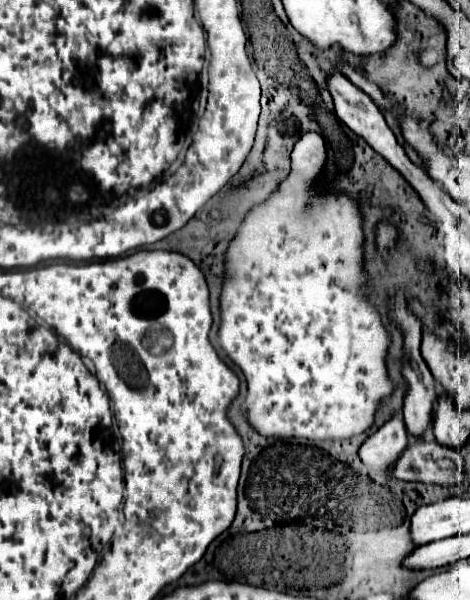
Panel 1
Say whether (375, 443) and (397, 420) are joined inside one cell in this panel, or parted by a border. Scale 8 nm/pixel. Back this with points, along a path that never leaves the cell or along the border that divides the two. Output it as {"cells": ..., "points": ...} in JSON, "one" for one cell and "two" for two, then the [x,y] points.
{"cells":"one","points":[[383,430]]}

